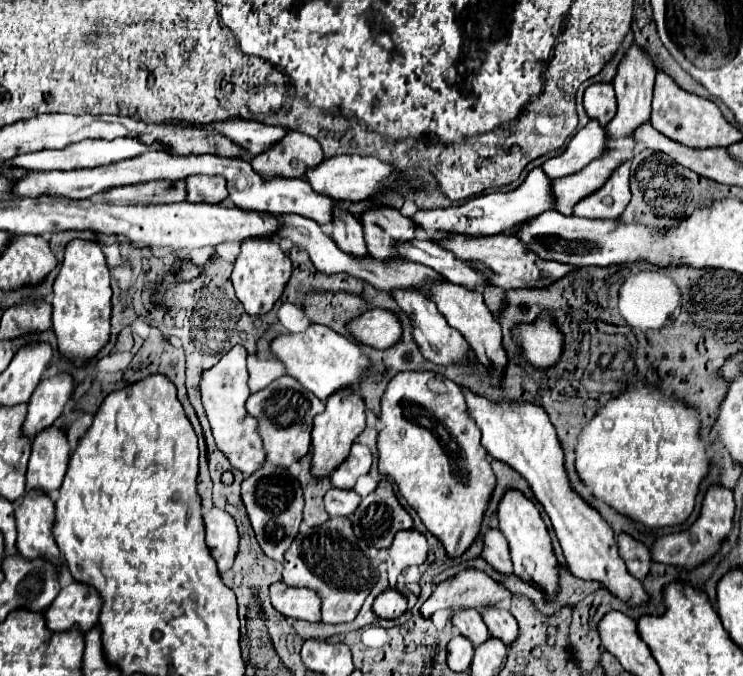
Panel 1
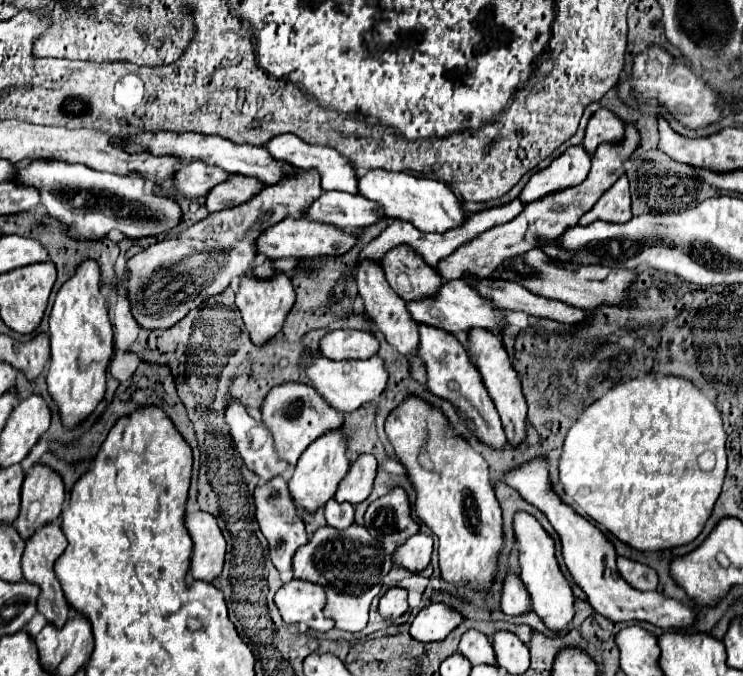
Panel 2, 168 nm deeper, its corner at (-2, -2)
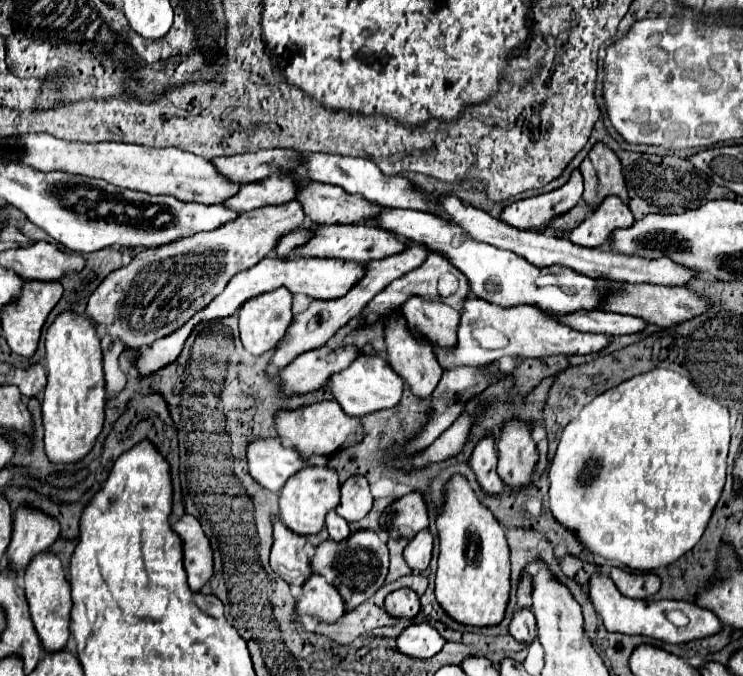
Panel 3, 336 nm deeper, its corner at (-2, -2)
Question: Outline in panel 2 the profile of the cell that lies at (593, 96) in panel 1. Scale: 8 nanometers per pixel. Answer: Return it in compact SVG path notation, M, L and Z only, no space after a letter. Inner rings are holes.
M599 110L587 124L583 148L587 150L589 156L593 156L601 144L605 144L605 142L617 144L617 142L623 142L623 138L625 138L623 122L613 112Z

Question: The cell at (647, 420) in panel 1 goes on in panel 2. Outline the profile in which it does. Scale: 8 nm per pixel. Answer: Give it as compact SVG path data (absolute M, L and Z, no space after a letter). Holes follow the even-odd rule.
M647 374L617 384L577 418L563 442L559 482L583 514L629 548L639 552L679 548L701 534L721 494L727 470L725 440L727 434L719 410L697 386L679 376L653 378Z

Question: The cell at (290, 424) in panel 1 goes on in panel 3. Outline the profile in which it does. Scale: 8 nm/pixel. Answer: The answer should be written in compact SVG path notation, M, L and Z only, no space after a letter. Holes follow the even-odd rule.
M321 400L309 406L301 406L297 410L279 410L275 414L275 428L283 442L291 442L293 448L303 456L331 456L337 450L343 450L347 446L353 446L361 442L363 428L359 418L347 416L341 406L337 406L335 400Z

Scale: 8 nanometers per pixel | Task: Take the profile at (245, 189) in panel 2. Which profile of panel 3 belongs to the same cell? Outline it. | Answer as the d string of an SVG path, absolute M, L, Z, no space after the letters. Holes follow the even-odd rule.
M269 176L259 182L243 184L239 188L239 194L235 194L235 198L227 198L227 202L223 204L229 210L247 212L247 210L267 206L267 204L285 204L293 200L295 194L297 194L297 186L293 178Z

